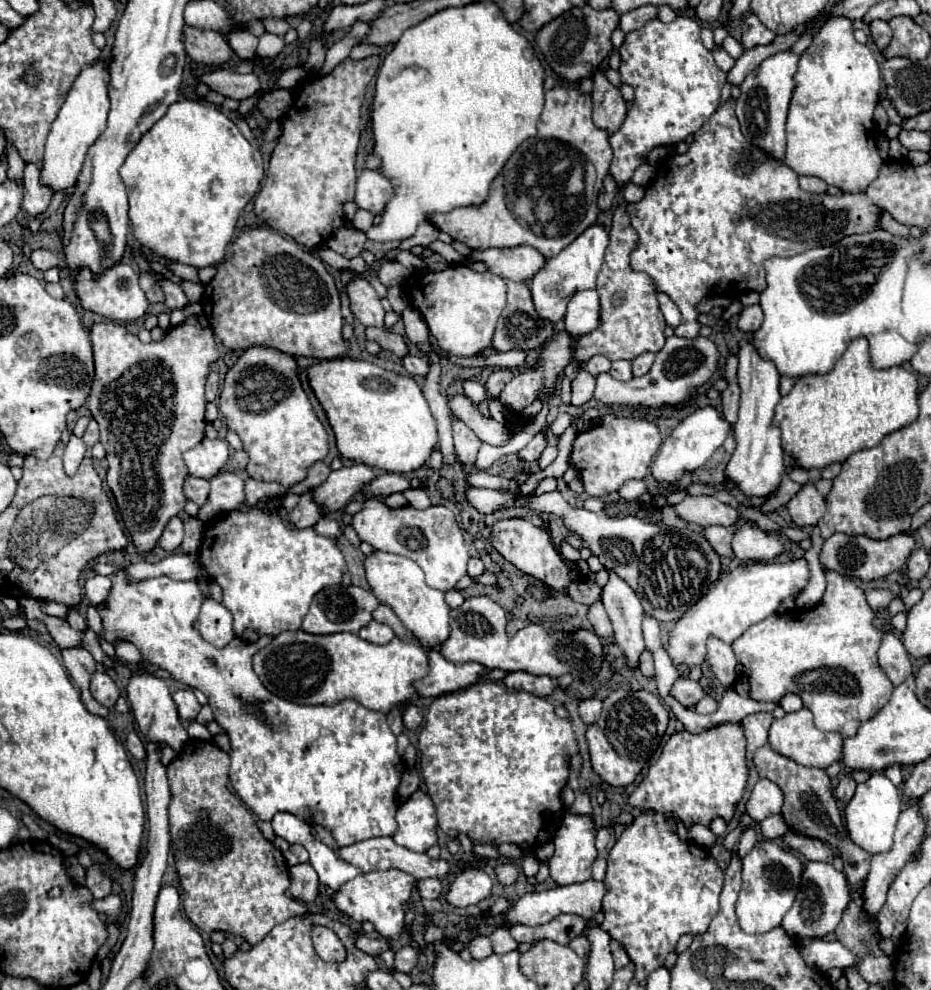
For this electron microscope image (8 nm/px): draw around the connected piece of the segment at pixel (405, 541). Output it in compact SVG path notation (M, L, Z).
M368 497L364 501L362 511L358 511L352 517L350 525L354 527L358 537L370 543L374 549L384 551L384 553L404 555L416 561L426 573L426 583L434 589L450 591L454 589L456 581L466 575L468 551L462 539L462 529L458 527L454 511L444 505L430 507L426 511L418 511L410 505L392 509L382 499Z

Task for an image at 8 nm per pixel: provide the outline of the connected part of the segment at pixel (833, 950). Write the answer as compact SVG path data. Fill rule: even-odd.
M804 939L800 943L800 953L806 965L818 971L828 971L832 967L846 969L858 965L858 957L838 941L828 943L824 939Z

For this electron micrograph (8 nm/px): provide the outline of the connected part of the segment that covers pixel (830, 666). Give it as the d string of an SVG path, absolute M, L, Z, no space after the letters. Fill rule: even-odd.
M826 571L826 581L826 595L814 609L774 613L772 617L750 625L742 637L733 642L732 649L750 681L752 699L778 701L786 691L796 693L814 713L814 723L820 731L838 731L842 737L852 737L862 721L872 719L888 703L894 685L878 665L876 651L880 645L880 633L870 623L874 611L868 607L862 589L834 571Z

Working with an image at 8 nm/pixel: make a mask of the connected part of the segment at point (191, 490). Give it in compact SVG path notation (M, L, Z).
M186 477L184 479L184 495L194 501L196 505L202 505L206 501L206 495L208 495L208 489L210 489L210 483L206 479L198 479L198 477Z

